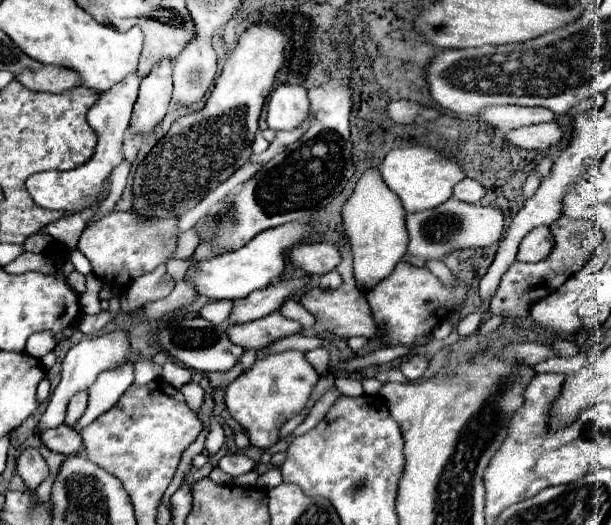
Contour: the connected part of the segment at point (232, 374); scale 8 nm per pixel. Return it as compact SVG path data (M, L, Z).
M236 364L228 374L220 374L220 372L206 373L213 387L226 387L230 382L237 378L241 373L240 365Z

